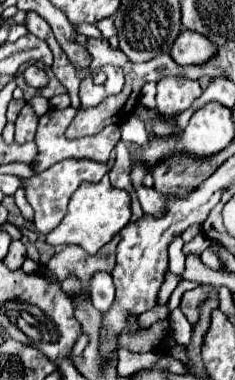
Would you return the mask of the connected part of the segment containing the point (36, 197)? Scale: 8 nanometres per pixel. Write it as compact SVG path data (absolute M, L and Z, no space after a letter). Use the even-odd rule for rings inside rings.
M68 158L68 160L58 162L58 168L54 168L54 170L40 172L34 178L20 178L22 184L24 184L26 198L28 198L30 206L34 208L34 226L36 226L36 230L42 232L42 234L48 234L50 230L54 230L60 224L60 220L64 218L68 202L70 202L72 194L76 192L76 188L84 180L98 182L106 172L104 168L106 166L102 162L94 162L90 158Z

